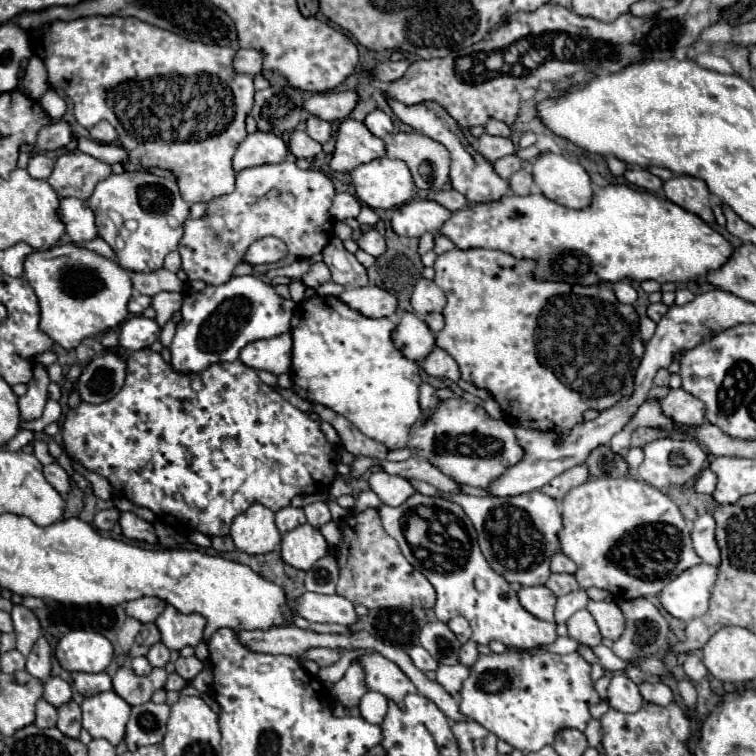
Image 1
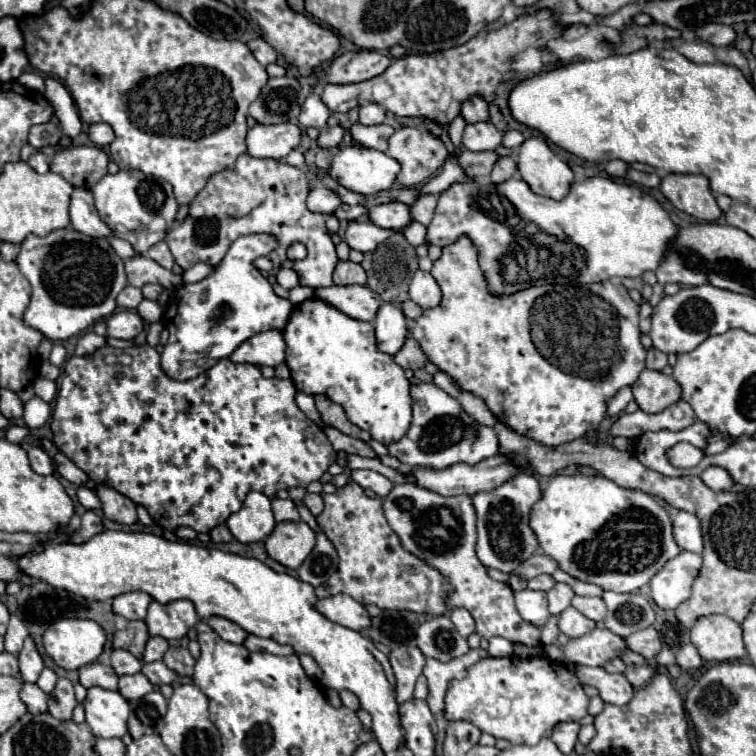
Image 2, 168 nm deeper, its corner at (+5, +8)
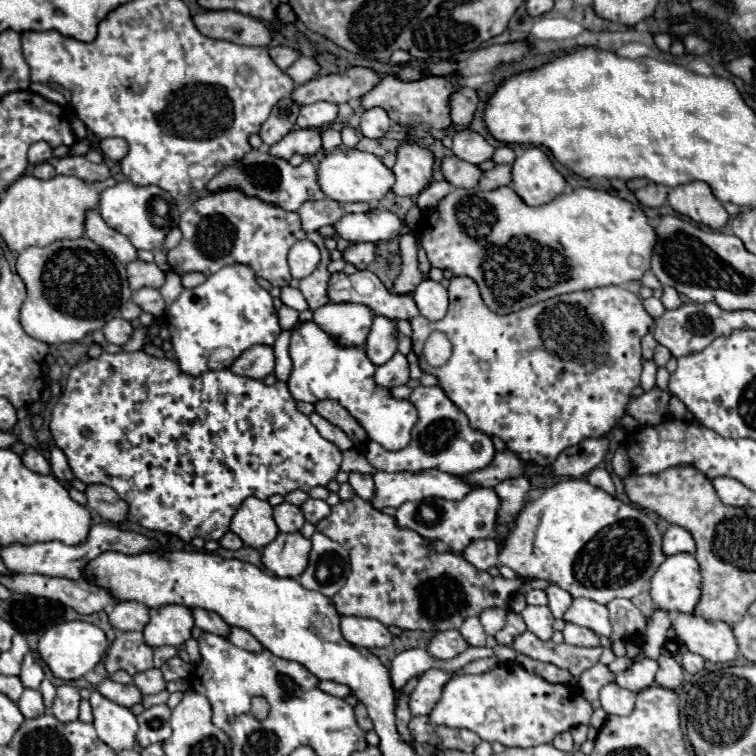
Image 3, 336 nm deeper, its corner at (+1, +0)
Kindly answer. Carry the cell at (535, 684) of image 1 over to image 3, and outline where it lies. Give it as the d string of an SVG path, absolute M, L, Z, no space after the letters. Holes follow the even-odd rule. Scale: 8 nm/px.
M500 664L484 674L452 676L442 698L430 712L430 722L438 726L466 728L476 732L486 742L502 742L512 748L532 748L550 744L556 734L572 730L580 724L590 724L592 706L576 688L550 684L536 674L528 674L520 664Z

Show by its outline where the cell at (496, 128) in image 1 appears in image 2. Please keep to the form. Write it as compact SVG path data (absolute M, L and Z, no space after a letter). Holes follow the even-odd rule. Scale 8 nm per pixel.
M470 98L462 104L462 112L464 120L468 124L476 124L476 122L486 122L490 120L490 112L488 112L488 104L482 100L482 98Z

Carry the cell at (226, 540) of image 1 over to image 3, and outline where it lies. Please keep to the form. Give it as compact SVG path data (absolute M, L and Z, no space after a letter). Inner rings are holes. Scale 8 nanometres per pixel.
M226 532L226 534L222 536L222 540L220 540L220 546L222 546L222 548L228 548L228 550L238 550L238 548L244 546L244 542L242 542L234 532Z

